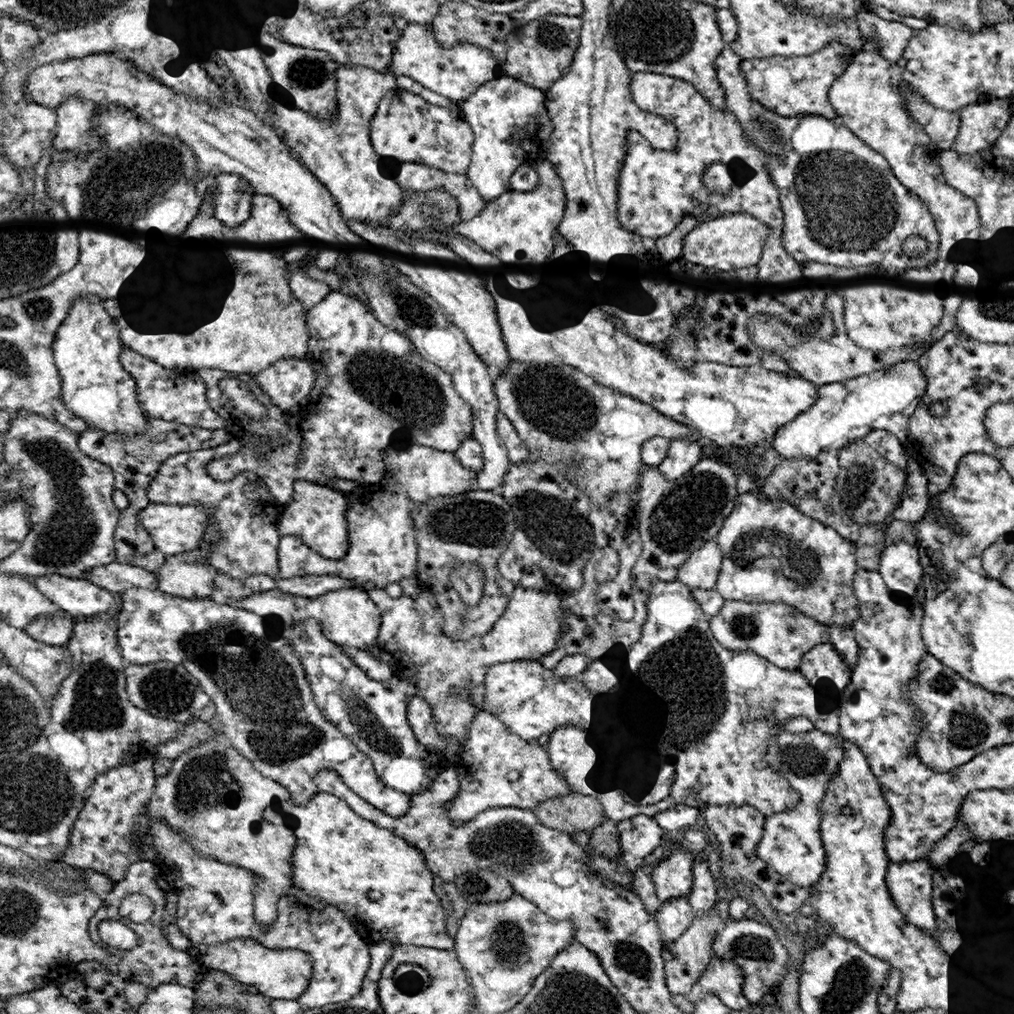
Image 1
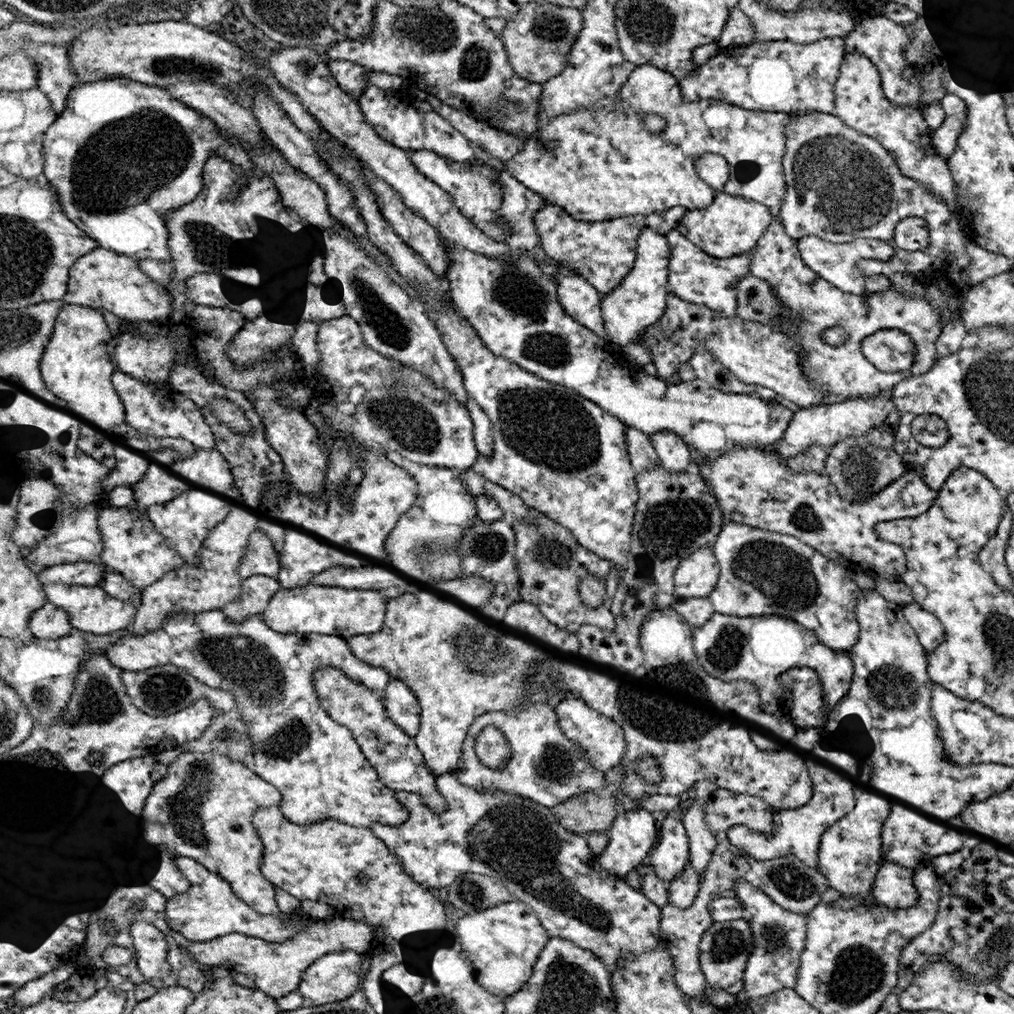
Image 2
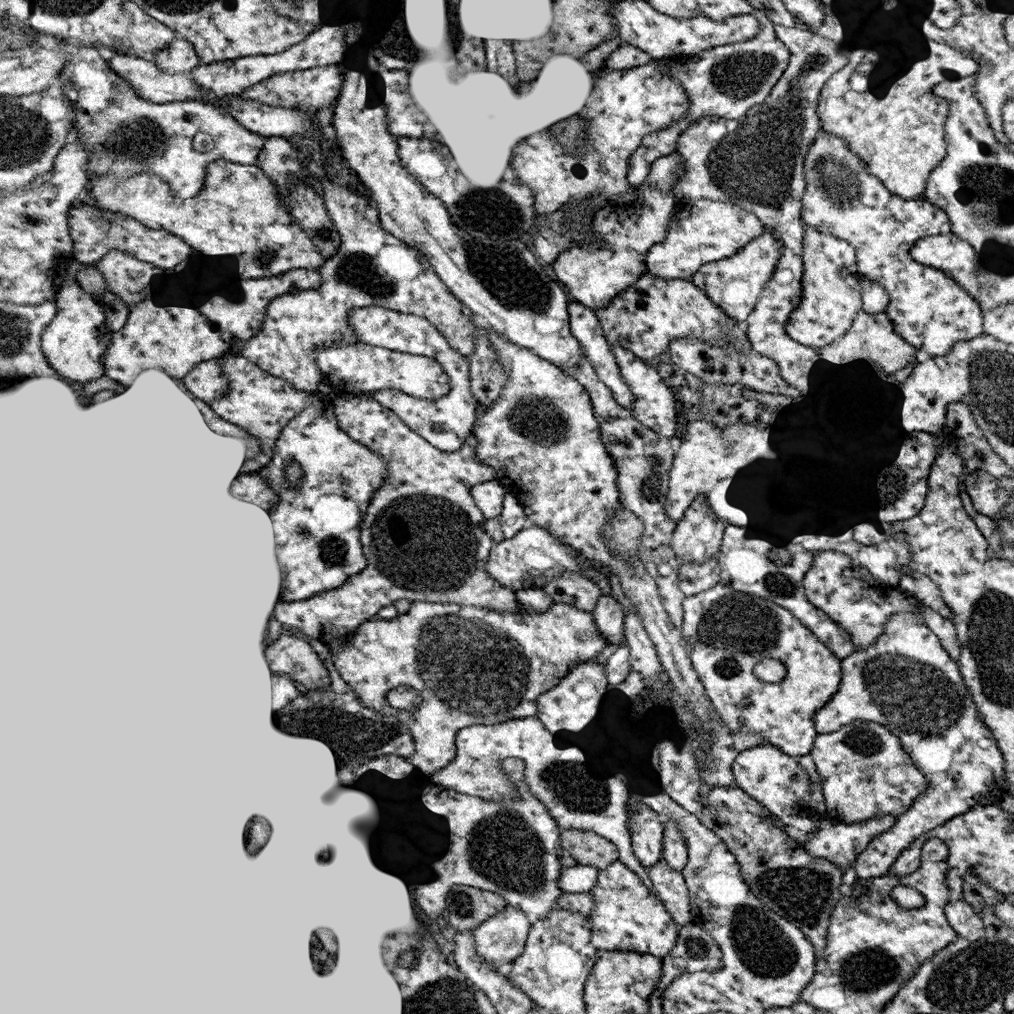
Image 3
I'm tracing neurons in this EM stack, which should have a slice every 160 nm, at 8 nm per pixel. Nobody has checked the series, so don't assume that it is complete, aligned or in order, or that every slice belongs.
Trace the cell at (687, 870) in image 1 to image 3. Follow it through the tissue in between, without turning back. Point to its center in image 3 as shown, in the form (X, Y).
(646, 826)

